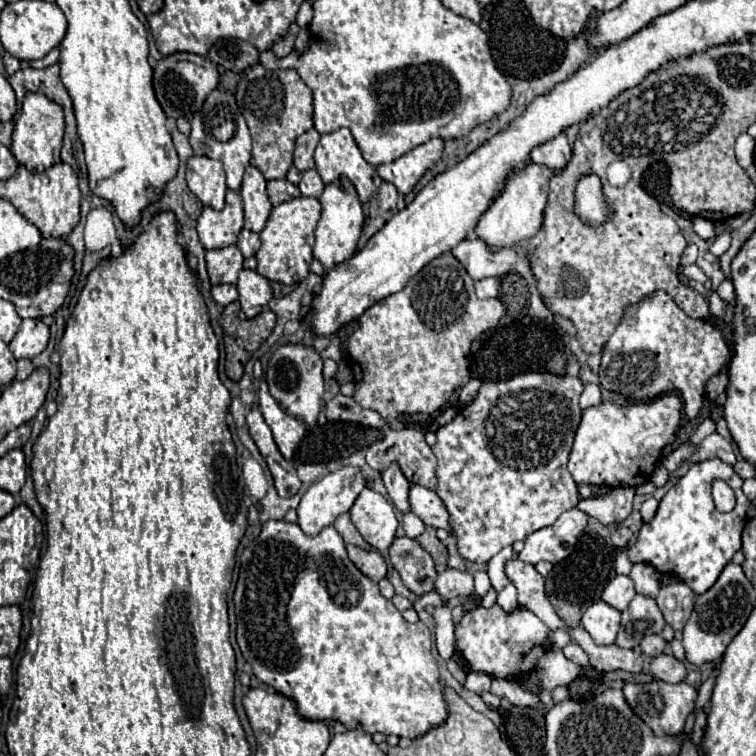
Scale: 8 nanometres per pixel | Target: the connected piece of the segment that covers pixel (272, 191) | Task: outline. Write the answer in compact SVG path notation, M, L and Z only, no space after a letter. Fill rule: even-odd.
M286 178L267 181L267 193L269 193L269 199L271 199L273 205L279 205L279 203L301 196L301 192L296 185L293 185L295 187L295 191L293 191L295 197L289 197L287 195L287 187L285 187L287 181Z

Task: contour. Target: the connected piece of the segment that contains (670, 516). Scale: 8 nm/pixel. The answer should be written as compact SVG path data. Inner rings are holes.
M709 459L703 463L693 463L689 471L671 487L659 503L655 517L643 523L637 541L627 549L631 563L647 563L659 573L673 573L683 583L687 583L697 595L707 591L731 561L731 557L741 549L741 533L745 527L745 513L749 509L749 499L741 491L743 479L733 471L731 465ZM715 479L723 479L737 497L737 505L731 513L719 513L711 497L711 485Z

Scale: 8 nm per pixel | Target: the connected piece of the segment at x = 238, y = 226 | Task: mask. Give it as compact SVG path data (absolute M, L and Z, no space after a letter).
M227 191L225 207L215 211L205 207L199 221L197 233L205 249L221 249L237 243L237 235L243 229L243 203L237 191Z

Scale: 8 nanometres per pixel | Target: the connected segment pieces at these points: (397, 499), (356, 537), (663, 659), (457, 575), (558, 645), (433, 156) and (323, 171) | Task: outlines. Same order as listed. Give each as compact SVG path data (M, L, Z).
M393 463L387 471L381 473L383 477L383 483L389 491L389 499L393 501L393 505L405 515L411 511L411 505L409 505L409 481L405 479L405 475L399 471L397 463Z
M349 513L337 517L337 521L335 521L335 529L339 531L339 535L343 537L345 543L351 543L351 545L361 547L361 549L367 549L367 551L375 551L375 547L371 547L371 545L359 535L359 531L355 529L355 525L353 525L351 519L349 519Z
M659 655L651 659L651 675L667 683L681 683L687 677L687 669L673 655Z
M447 569L445 573L439 575L435 581L437 593L443 595L445 599L455 599L455 597L469 597L473 593L473 575L469 571L459 571L459 569Z
M563 629L549 631L549 645L551 645L551 647L555 647L555 649L563 649L569 641L571 641L571 635L565 633Z
M433 137L421 147L415 147L413 151L395 159L393 163L379 165L377 175L383 181L393 183L399 195L407 195L415 187L415 183L423 177L423 173L435 165L441 153L443 153L443 141L439 137Z
M347 129L321 135L315 149L315 165L323 183L331 183L341 177L349 179L355 185L361 203L367 203L375 191L375 169L363 159L351 131Z

